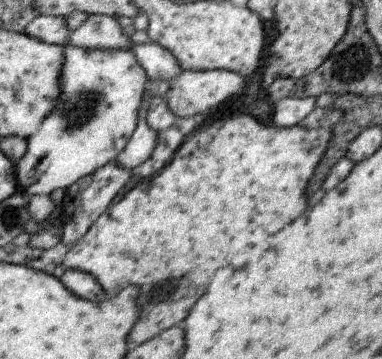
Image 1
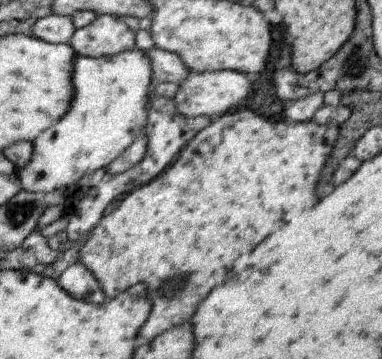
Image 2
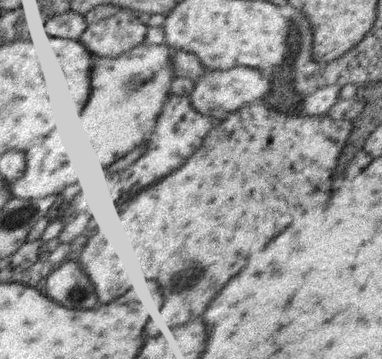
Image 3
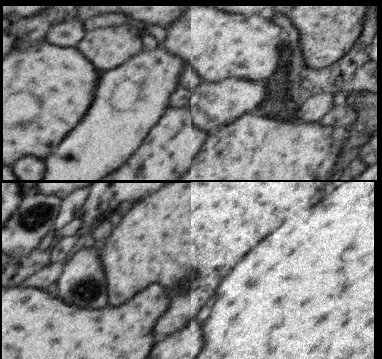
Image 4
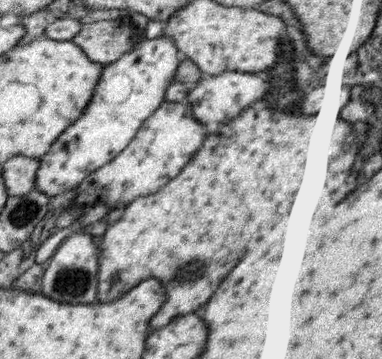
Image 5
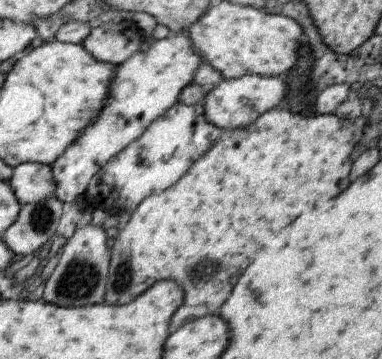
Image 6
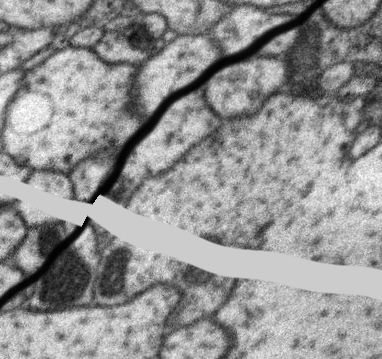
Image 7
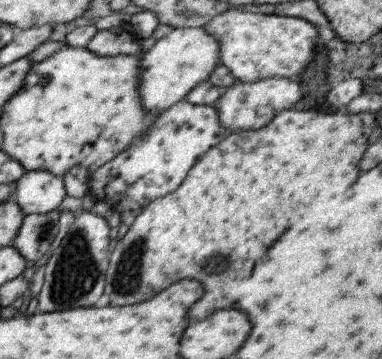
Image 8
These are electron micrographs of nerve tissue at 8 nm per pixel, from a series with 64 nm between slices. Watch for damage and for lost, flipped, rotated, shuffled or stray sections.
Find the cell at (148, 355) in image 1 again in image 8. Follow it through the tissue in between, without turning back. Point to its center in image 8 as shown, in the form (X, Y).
(214, 339)

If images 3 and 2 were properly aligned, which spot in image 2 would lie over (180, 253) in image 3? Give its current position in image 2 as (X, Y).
(172, 257)

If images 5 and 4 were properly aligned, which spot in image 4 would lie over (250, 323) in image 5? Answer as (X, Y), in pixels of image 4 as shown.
(253, 327)

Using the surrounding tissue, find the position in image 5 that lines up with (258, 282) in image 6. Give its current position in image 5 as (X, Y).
(249, 280)

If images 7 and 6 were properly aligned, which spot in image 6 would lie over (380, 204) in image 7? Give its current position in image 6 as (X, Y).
(381, 220)

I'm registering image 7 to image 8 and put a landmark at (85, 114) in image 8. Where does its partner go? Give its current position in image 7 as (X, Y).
(97, 120)

